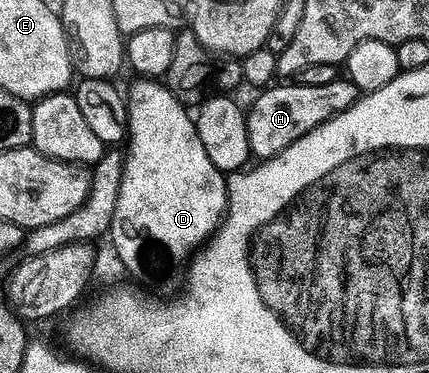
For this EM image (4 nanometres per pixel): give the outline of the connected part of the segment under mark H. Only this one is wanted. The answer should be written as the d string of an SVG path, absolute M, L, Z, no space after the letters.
M339 80L332 84L303 86L301 84L275 84L259 93L254 107L249 107L246 123L250 153L255 159L265 160L282 154L292 144L308 136L338 114L352 109L358 102L360 91L351 80Z

